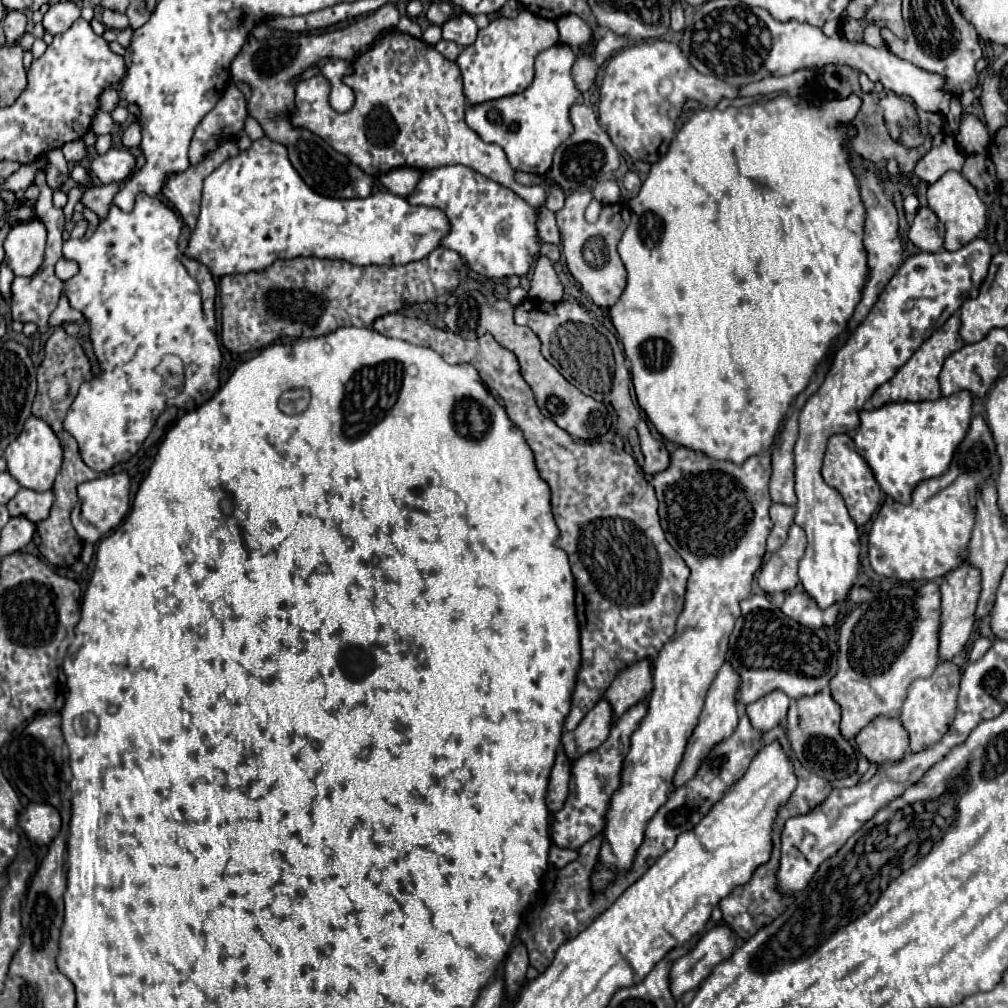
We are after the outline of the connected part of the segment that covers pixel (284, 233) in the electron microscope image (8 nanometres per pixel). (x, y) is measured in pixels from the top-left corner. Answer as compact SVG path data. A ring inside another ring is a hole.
M262 137L204 179L200 217L184 253L208 265L216 277L262 271L276 259L294 257L342 259L352 265L406 265L424 259L446 233L448 219L440 209L414 207L390 191L364 199L334 199L308 189L292 167L286 147Z

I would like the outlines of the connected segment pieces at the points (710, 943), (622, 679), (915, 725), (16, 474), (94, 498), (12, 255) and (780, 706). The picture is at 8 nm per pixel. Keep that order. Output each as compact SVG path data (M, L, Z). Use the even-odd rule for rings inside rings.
M716 925L706 931L696 947L680 957L670 971L670 989L674 997L680 997L692 989L696 989L712 969L726 961L736 947L736 935L728 925Z
M648 657L622 669L606 691L606 699L614 709L614 721L632 705L644 701L652 693L652 661Z
M940 663L934 673L926 679L916 679L910 689L908 697L900 711L900 723L908 731L910 737L910 751L920 753L930 743L938 743L944 733L948 731L954 713L956 713L956 697L958 697L958 685L960 685L960 669L954 663Z
M28 417L22 433L4 451L4 459L8 461L8 473L22 487L32 489L32 491L48 491L62 465L62 445L60 445L60 439L56 437L56 433L52 433L52 429L48 429L46 421L40 421L38 417Z
M114 473L114 475L106 475L106 477L98 477L94 481L86 481L78 487L78 499L80 499L80 515L84 521L72 521L78 537L84 543L98 543L108 531L112 531L114 527L120 525L120 521L124 519L124 515L130 509L130 499L128 499L128 491L130 491L130 479L126 473Z
M32 219L26 223L12 225L4 241L4 263L14 271L14 275L34 275L44 261L46 229L42 221Z
M772 691L772 693L760 697L758 701L746 705L746 713L748 713L754 729L768 731L768 729L776 727L778 723L784 723L788 703L790 703L790 699L784 693Z

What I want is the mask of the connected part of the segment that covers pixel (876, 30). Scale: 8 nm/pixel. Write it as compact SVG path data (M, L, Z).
M868 23L864 25L864 41L872 47L886 47L884 39L880 37L880 27L876 25L868 25Z

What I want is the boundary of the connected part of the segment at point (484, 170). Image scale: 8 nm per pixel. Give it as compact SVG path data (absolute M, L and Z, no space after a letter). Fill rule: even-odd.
M398 29L386 31L368 51L352 61L352 75L342 77L342 83L352 87L356 95L350 111L338 113L330 107L330 81L324 75L316 75L296 85L290 121L294 127L306 127L328 141L362 171L376 177L396 167L426 171L444 165L466 165L512 189L534 207L546 201L546 193L540 185L526 187L514 181L514 169L508 165L506 153L498 145L484 143L468 129L464 121L466 97L462 93L458 65L422 39Z

